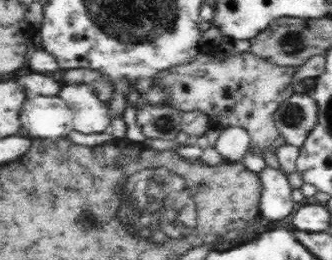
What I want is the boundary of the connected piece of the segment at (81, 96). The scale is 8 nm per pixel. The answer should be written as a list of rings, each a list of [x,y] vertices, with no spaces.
[[[60,85],[57,95],[61,96],[73,110],[74,129],[83,133],[105,132],[110,128],[110,121],[106,115],[105,103],[95,97],[86,85]]]

